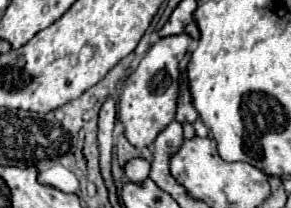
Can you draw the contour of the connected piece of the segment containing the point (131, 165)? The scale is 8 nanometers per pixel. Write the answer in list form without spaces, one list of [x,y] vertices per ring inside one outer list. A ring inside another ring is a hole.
[[[134,158],[126,164],[126,176],[130,182],[144,182],[150,174],[150,162],[142,160],[142,158]]]

